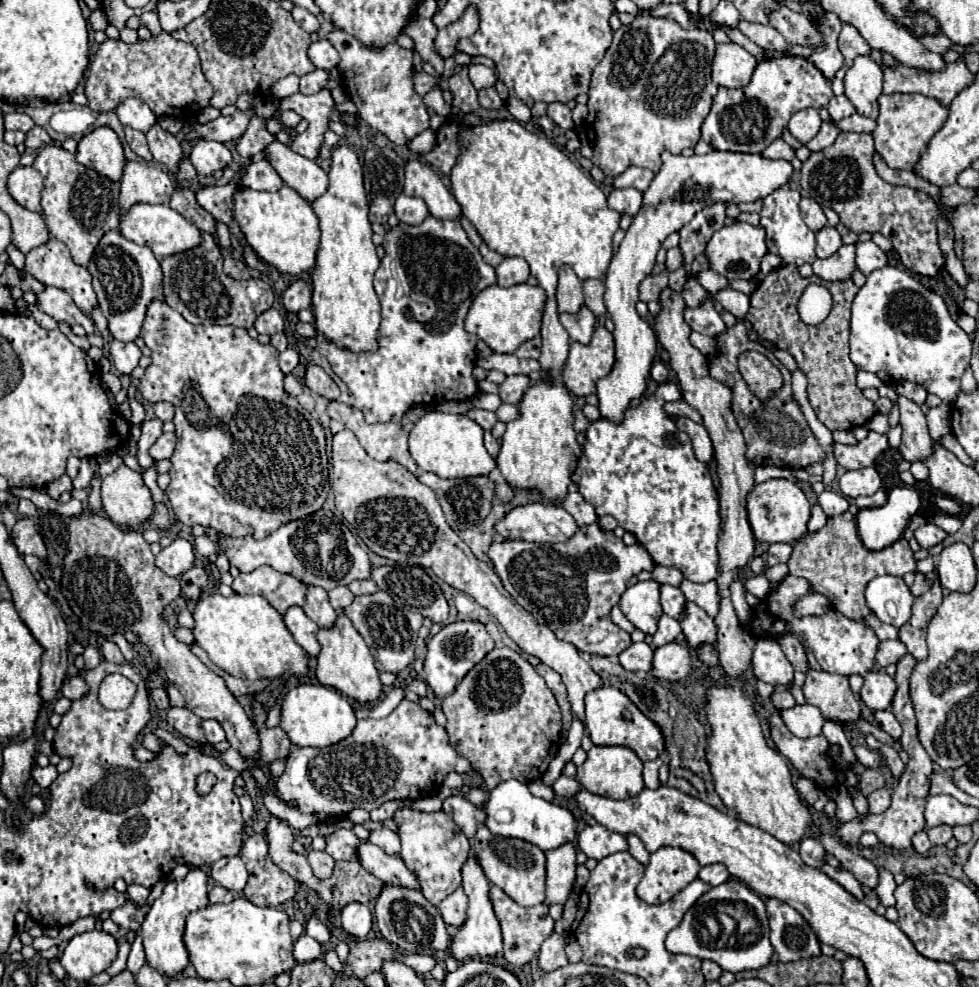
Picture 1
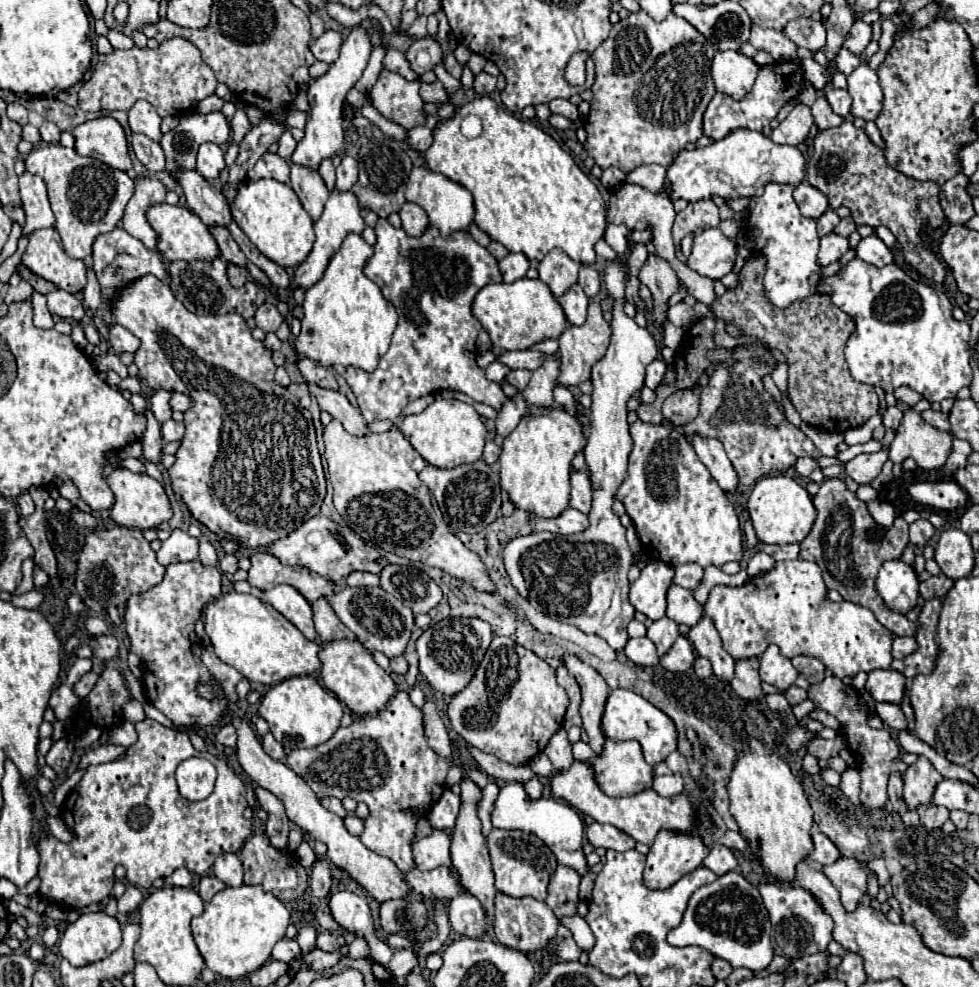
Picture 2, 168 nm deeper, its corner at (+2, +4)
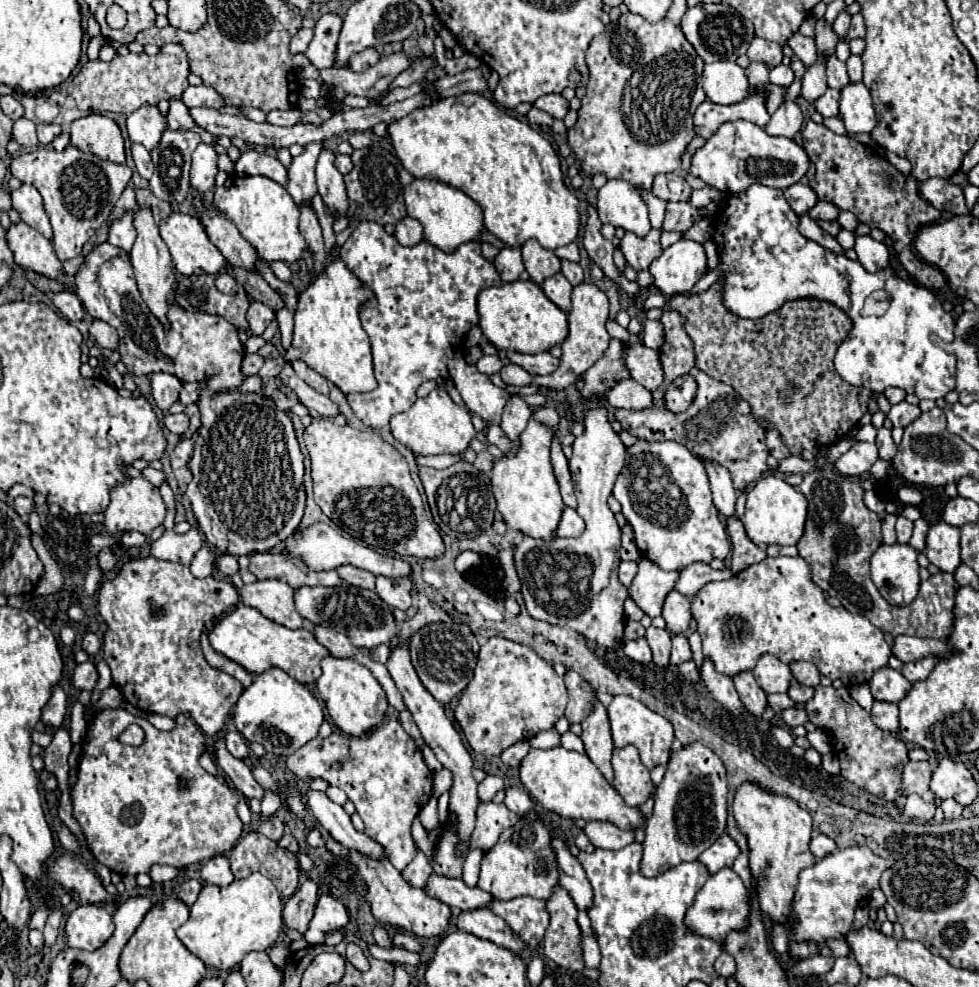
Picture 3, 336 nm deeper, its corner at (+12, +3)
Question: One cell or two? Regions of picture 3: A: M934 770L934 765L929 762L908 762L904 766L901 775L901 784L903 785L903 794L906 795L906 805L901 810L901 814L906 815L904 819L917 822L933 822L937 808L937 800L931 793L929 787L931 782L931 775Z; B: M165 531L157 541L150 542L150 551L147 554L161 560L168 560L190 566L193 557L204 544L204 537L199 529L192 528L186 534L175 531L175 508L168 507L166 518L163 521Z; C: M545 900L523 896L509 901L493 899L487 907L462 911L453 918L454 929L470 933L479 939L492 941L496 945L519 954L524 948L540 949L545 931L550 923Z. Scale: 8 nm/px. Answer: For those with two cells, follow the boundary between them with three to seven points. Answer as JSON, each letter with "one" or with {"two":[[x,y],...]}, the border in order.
{"A":{"two":[[906,795],[915,793],[926,801],[934,801],[936,803]]},"B":"one","C":{"two":[[486,908],[489,908],[499,916],[526,946]]}}

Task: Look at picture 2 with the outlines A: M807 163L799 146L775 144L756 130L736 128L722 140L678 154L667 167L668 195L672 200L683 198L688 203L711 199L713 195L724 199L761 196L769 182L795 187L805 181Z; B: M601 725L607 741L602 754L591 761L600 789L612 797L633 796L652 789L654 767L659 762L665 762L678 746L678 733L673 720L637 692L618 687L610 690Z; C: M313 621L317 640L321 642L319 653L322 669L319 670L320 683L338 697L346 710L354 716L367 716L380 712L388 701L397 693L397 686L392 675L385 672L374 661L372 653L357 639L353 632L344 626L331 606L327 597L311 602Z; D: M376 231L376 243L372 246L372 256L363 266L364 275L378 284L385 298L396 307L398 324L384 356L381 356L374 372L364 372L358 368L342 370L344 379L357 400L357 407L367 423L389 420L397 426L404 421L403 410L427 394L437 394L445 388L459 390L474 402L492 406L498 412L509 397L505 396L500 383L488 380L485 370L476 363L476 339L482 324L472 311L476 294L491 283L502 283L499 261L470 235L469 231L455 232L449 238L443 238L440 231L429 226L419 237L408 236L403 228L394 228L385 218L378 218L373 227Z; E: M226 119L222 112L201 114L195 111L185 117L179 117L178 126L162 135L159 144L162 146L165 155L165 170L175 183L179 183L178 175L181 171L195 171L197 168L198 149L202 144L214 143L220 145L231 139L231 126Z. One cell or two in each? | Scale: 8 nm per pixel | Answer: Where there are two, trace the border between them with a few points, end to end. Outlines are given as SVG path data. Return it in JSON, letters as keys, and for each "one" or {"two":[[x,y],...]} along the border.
{"A":"one","B":{"two":[[607,739],[615,741],[634,739],[641,747],[643,758],[653,767]]},"C":{"two":[[357,640],[344,638],[321,643]]},"D":"one","E":"one"}

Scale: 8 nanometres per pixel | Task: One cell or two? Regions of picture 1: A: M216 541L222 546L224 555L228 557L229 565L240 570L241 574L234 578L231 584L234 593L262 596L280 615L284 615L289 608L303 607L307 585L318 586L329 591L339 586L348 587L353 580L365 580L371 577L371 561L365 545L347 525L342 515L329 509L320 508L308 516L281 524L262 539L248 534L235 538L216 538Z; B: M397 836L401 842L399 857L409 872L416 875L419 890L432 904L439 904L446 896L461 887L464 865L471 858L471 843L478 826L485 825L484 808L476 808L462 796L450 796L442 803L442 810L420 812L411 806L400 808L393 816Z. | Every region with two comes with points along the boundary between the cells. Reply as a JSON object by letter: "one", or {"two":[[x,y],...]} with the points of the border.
{"A":{"two":[[241,573],[251,571],[260,565],[268,565],[278,571],[293,575],[306,585]]},"B":{"two":[[442,811],[445,811],[459,826],[470,843]]}}

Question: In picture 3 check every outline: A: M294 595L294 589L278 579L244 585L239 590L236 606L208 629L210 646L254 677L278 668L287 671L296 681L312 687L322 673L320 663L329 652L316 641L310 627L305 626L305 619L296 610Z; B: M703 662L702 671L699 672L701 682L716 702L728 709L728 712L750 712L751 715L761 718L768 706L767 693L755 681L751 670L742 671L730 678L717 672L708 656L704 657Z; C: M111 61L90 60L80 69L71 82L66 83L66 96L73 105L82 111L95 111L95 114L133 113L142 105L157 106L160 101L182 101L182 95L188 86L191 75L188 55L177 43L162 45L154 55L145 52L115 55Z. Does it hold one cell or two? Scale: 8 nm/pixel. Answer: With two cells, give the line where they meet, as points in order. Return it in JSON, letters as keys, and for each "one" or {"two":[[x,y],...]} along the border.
{"A":{"two":[[239,602],[241,601],[257,608],[266,617],[289,628],[305,626]]},"B":{"two":[[731,677],[739,696],[739,701],[745,711]]},"C":"one"}

